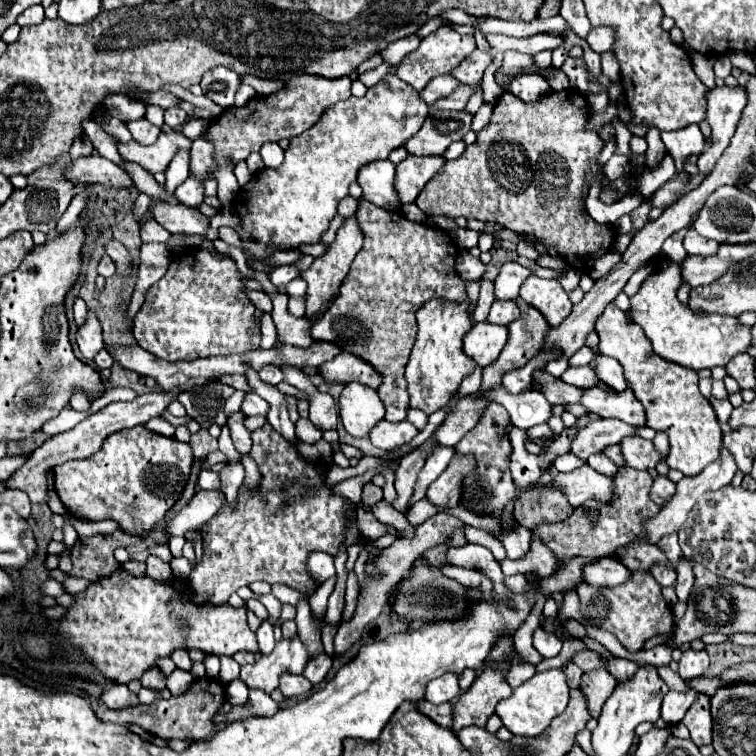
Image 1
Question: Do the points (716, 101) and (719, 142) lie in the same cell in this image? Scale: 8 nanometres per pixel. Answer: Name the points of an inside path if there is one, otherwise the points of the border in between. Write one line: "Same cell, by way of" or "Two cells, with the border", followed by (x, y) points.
Same cell, by way of (718, 122)

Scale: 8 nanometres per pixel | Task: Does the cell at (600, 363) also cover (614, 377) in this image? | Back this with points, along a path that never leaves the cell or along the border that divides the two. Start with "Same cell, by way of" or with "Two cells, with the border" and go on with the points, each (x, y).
Same cell, by way of (606, 372)

